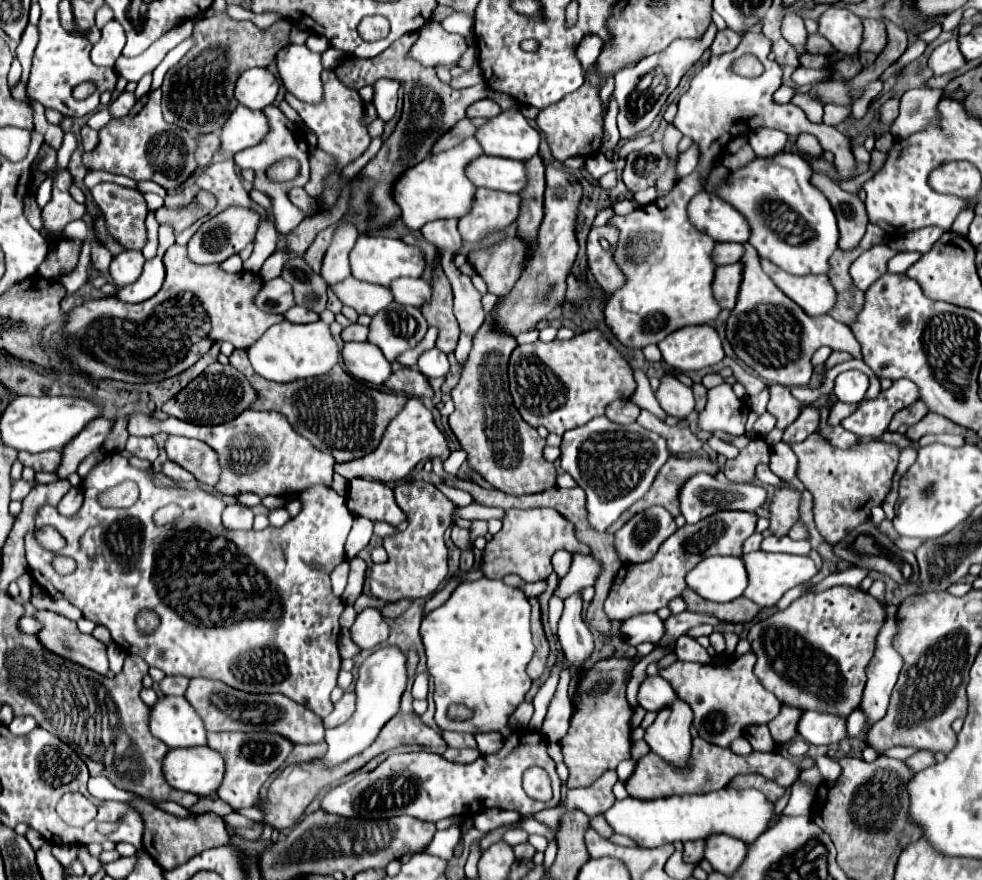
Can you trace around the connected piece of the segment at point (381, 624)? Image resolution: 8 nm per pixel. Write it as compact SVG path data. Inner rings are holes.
M375 609L361 611L349 631L351 631L351 641L361 651L375 649L389 637L389 625Z

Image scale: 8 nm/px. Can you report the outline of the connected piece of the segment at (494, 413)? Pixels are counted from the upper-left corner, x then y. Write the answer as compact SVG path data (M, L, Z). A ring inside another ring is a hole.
M487 315L485 325L473 339L473 349L463 367L459 385L451 393L455 413L449 417L449 427L467 453L469 467L491 483L491 487L507 495L527 495L555 487L557 471L555 465L543 457L545 439L539 437L535 427L523 421L509 395L507 365L515 347L517 341L511 339L511 335L491 329L491 317Z

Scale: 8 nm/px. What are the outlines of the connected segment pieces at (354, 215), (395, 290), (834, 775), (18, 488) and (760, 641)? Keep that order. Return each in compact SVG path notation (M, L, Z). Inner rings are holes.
M407 33L401 39L397 39L389 49L379 53L373 59L355 59L351 55L345 55L343 61L335 67L335 75L339 81L347 87L361 89L365 85L373 85L373 79L381 79L383 71L387 79L395 79L403 87L403 103L405 111L395 127L395 131L389 135L389 139L381 145L381 151L367 163L367 167L361 171L361 179L355 179L353 183L353 199L351 199L351 209L343 217L343 221L351 221L357 225L359 233L373 231L383 225L391 225L399 217L399 207L393 201L391 189L397 177L421 163L429 153L433 143L447 133L457 121L465 117L465 109L487 97L487 85L475 85L469 89L453 89L449 83L443 83L437 75L435 69L423 67L421 63L415 63L415 59L407 59L407 49L413 47L415 39L419 39L419 33Z
M399 277L391 281L391 295L393 301L401 305L413 305L421 307L431 297L431 285L425 279L411 279L411 277Z
M821 755L821 757L815 759L815 763L817 763L817 767L819 767L819 771L821 771L821 775L823 775L825 781L835 781L835 779L839 779L841 767L839 767L839 763L837 763L835 759L831 759L831 757L827 757L827 755Z
M22 478L12 486L11 500L23 501L27 493L35 487L35 481L28 483Z
M833 587L817 595L803 595L787 609L751 625L747 641L751 643L751 651L757 655L755 675L761 679L763 687L767 687L767 691L771 691L783 705L847 717L861 703L867 683L865 667L873 657L875 635L879 635L885 617L885 605L857 587Z

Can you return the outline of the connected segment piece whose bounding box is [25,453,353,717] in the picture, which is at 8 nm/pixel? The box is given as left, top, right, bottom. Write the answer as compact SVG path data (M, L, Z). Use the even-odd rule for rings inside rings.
M121 453L105 455L81 481L81 487L85 501L77 515L63 517L55 507L41 507L35 521L37 529L49 525L65 537L67 543L61 555L77 561L77 569L71 575L61 577L53 571L51 559L57 553L43 549L33 531L25 537L29 571L51 597L63 595L81 609L85 619L107 627L121 649L143 657L147 665L161 669L165 675L217 679L245 693L281 693L319 717L327 717L333 709L329 695L337 685L341 665L337 639L341 633L339 617L345 609L343 601L333 597L329 575L333 567L345 559L345 539L353 523L345 497L333 489L315 485L299 493L303 511L287 525L279 529L267 527L263 531L229 533L221 523L221 511L225 507L221 495L201 489L161 489L153 483L149 473L131 467ZM127 479L135 481L141 489L137 505L129 509L103 509L97 495ZM167 503L183 507L183 517L165 527L153 525L153 513L159 505ZM311 563L319 563L323 569L315 571L309 567ZM145 609L159 615L159 625L151 633L141 633L135 627L135 617Z

